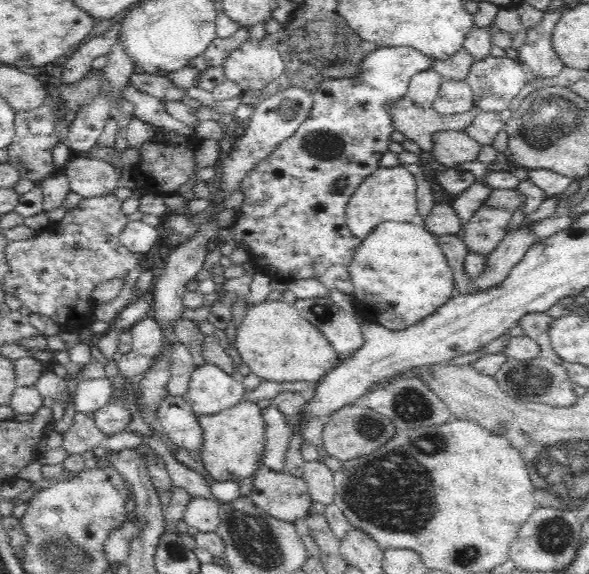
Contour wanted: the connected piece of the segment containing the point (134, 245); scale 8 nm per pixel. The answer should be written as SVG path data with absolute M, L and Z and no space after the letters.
M129 221L120 233L119 243L132 254L140 253L149 256L160 238L158 229L144 221Z

